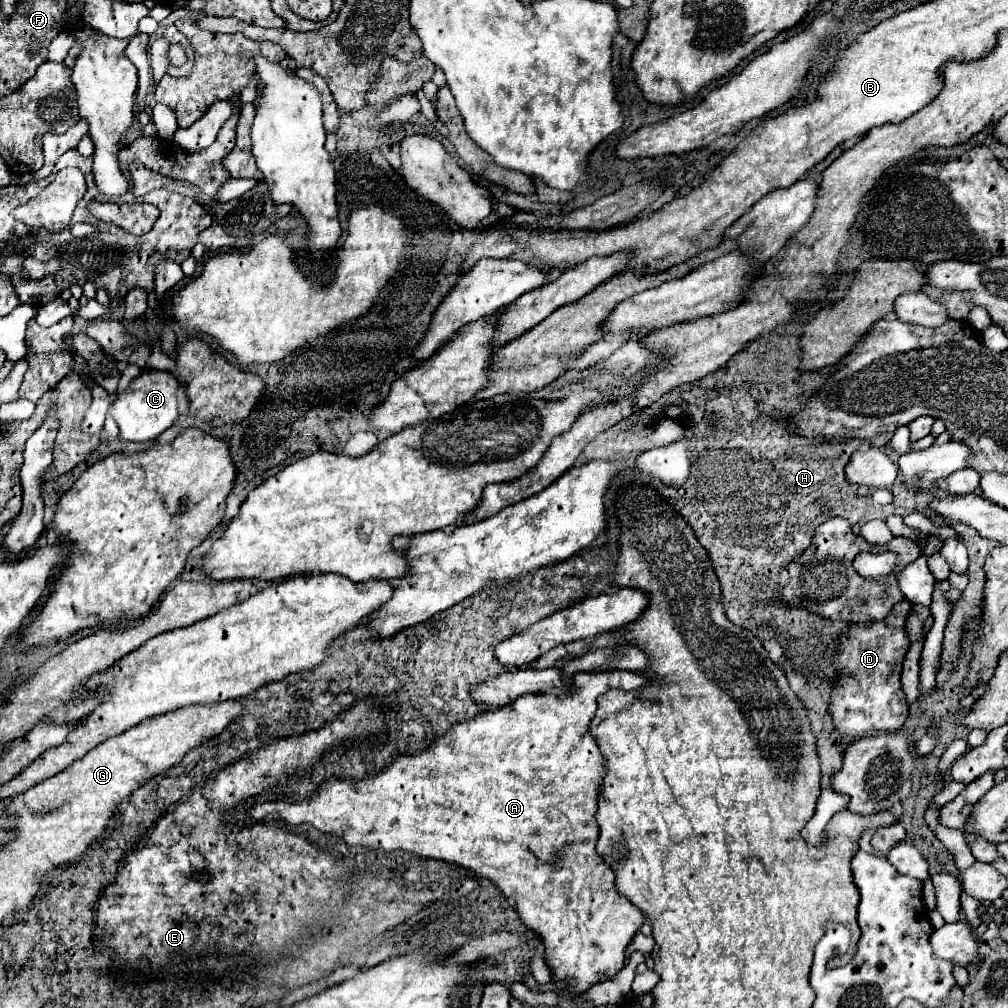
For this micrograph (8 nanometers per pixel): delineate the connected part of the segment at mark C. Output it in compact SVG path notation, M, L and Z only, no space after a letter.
M142 371L140 377L132 379L126 391L122 391L112 403L112 415L118 423L120 437L134 443L152 443L174 425L178 417L178 389L180 383L168 371Z

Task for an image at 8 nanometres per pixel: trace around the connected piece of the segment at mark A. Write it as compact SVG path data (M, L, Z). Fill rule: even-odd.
M518 669L516 673L504 673L492 681L486 681L484 685L476 685L476 689L472 689L472 697L478 703L486 703L492 705L496 709L486 711L470 721L464 723L456 723L452 725L452 729L444 735L438 737L430 749L414 753L414 755L402 755L398 757L392 765L388 765L382 773L372 775L372 777L364 777L362 781L356 779L328 779L322 783L322 787L312 795L310 801L302 801L302 803L286 803L286 801L268 801L262 805L254 805L250 809L250 817L260 821L264 819L268 813L276 813L280 819L284 819L287 825L300 825L307 823L314 825L316 829L330 833L330 835L338 835L342 837L348 845L366 845L372 849L382 849L382 851L410 851L416 853L420 857L432 857L432 859L442 859L442 861L450 861L456 863L460 867L466 867L470 871L474 871L480 877L490 879L492 883L496 883L496 887L506 895L506 897L514 897L516 899L516 911L522 919L522 923L536 931L542 937L542 943L546 945L546 961L552 967L554 979L562 979L562 981L570 981L570 989L576 989L578 993L584 993L588 987L592 987L594 983L600 981L600 975L608 975L614 977L622 967L624 967L624 949L626 945L632 941L632 937L638 933L638 929L644 923L644 913L640 909L636 909L626 897L622 897L616 891L616 875L610 871L610 867L604 863L602 855L598 855L594 851L594 843L598 841L598 823L596 823L596 803L600 797L600 787L604 783L604 775L606 775L606 761L590 733L590 721L594 719L596 713L596 701L600 695L604 695L610 689L624 689L624 691L634 691L640 689L644 685L648 685L650 679L642 677L640 673L632 673L632 671L582 671L576 673L572 679L564 679L562 677L562 669Z

